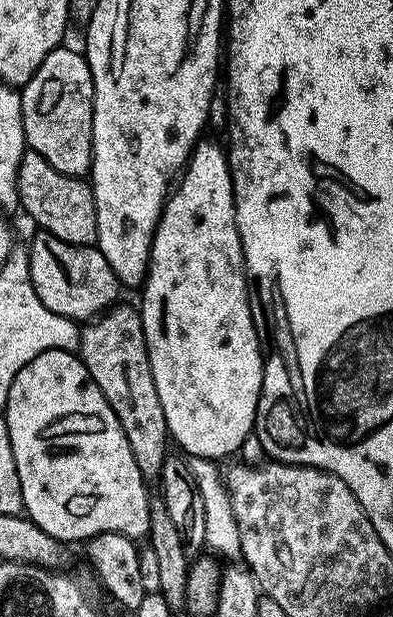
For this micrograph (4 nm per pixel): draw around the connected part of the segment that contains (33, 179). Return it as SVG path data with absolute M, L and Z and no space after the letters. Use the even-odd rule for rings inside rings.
M29 149L22 156L22 168L18 168L18 192L23 213L28 213L37 222L45 234L58 236L66 244L75 246L96 246L98 236L98 216L92 187L84 178L71 178L68 174L58 172L38 152Z

